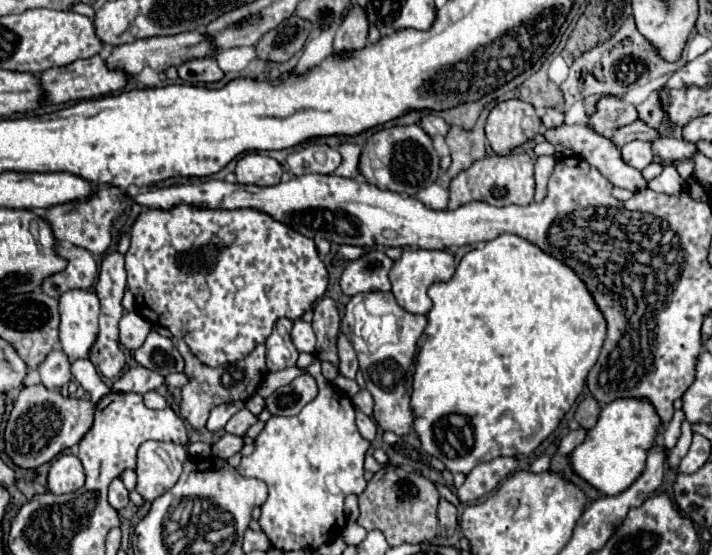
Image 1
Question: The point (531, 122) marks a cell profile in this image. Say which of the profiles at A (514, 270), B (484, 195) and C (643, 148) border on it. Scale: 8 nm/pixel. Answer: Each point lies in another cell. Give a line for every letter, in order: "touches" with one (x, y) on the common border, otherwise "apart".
A: apart
B: touches (505, 154)
C: apart

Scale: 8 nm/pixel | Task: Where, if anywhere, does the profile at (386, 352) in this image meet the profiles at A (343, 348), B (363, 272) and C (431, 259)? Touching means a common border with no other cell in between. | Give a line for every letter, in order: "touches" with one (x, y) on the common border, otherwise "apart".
A: touches (355, 353)
B: touches (370, 291)
C: touches (402, 307)

